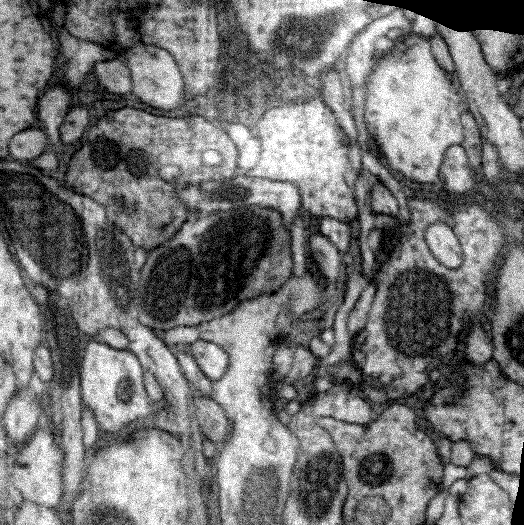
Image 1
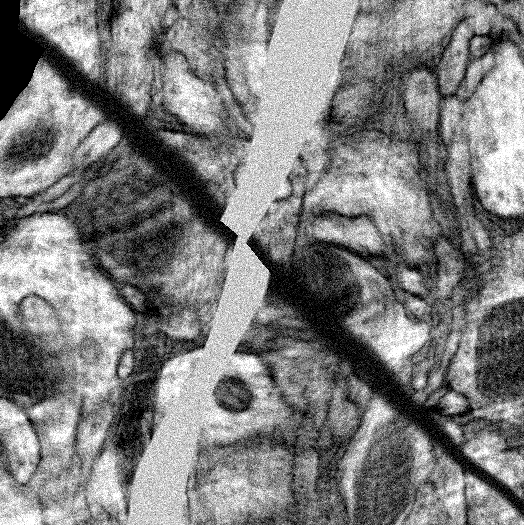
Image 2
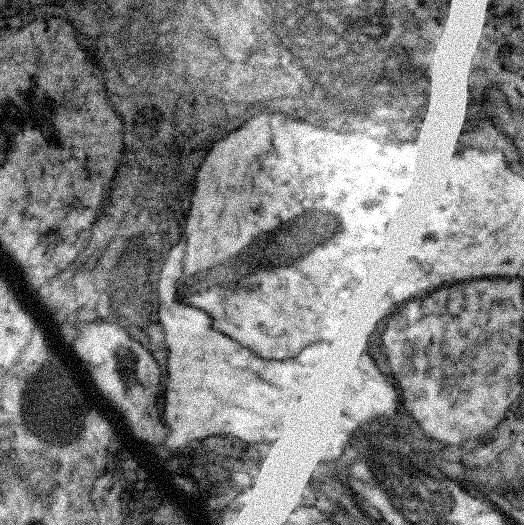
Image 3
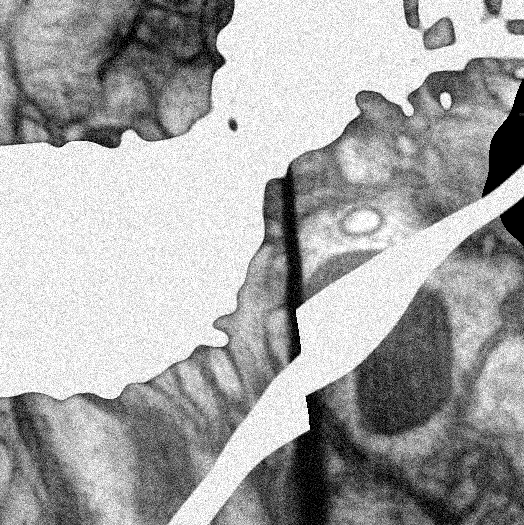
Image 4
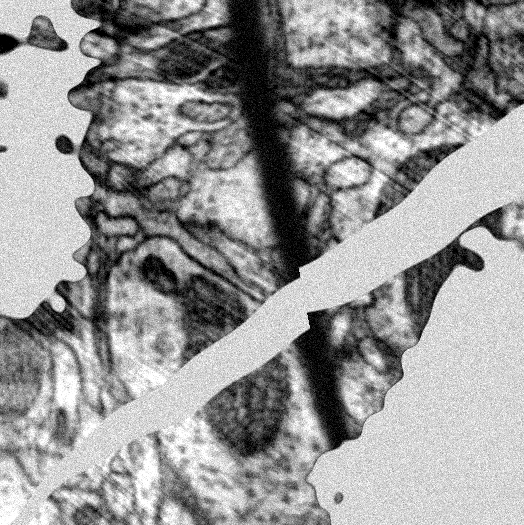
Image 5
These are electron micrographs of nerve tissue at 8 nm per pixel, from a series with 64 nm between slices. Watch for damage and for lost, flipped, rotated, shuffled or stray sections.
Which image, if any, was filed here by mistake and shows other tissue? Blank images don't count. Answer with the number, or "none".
3

